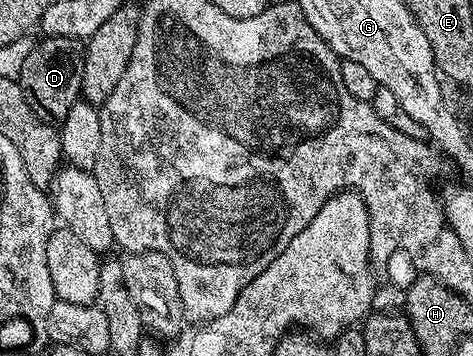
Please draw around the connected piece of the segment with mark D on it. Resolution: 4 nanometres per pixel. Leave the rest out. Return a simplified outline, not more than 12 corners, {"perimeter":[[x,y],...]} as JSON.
{"perimeter":[[46,35],[19,82],[40,119],[60,125],[81,99],[82,40]]}

